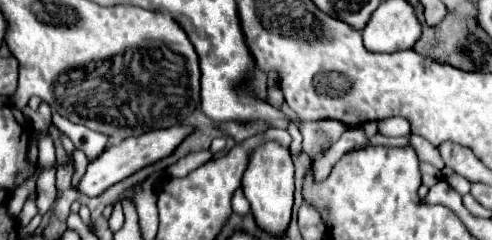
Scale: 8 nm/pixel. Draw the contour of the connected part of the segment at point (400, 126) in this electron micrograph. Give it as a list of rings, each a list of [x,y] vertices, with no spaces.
[[[386,118],[378,122],[378,132],[382,136],[408,136],[410,122],[406,118]]]

